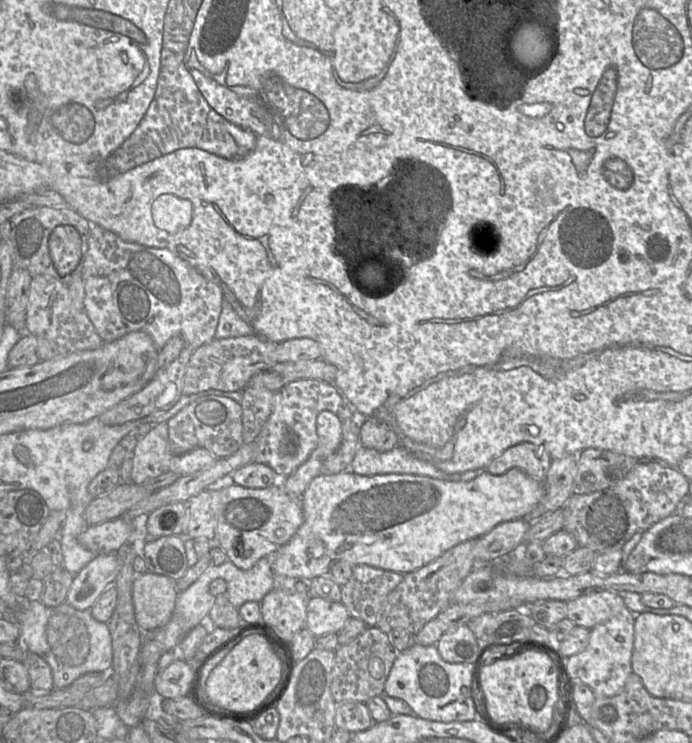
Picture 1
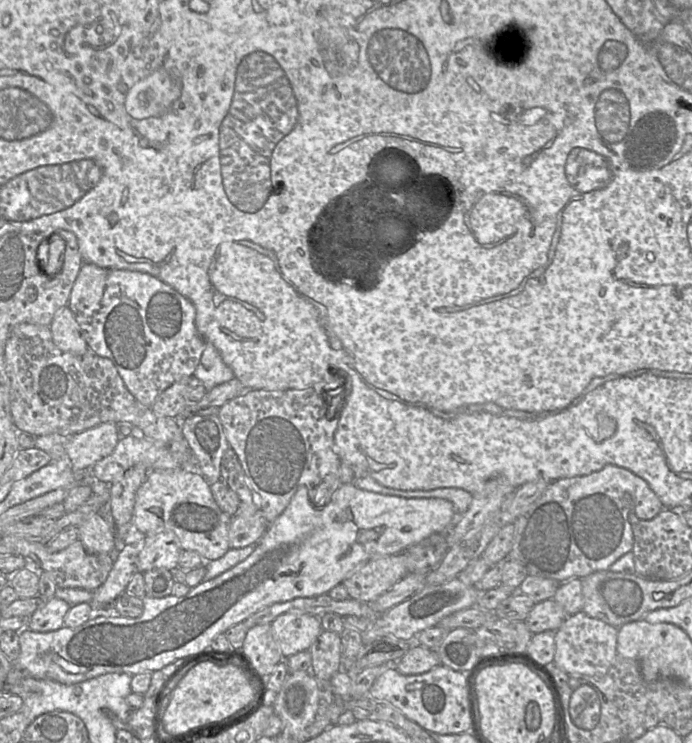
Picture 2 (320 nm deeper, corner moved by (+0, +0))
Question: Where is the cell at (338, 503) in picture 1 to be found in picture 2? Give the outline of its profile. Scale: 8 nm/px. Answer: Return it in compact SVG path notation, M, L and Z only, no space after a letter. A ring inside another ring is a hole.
M341 484L326 505L315 507L307 488L302 486L284 512L269 524L249 557L215 578L192 587L185 596L153 598L145 595L142 599L144 611L137 618L96 612L77 628L62 627L45 633L28 628L21 631L18 634L20 654L13 661L7 685L19 684L24 678L73 685L108 673L153 673L185 656L205 650L218 634L244 622L267 606L328 594L368 560L399 554L432 534L448 531L456 518L453 504L446 499L383 495L361 490L352 484Z

